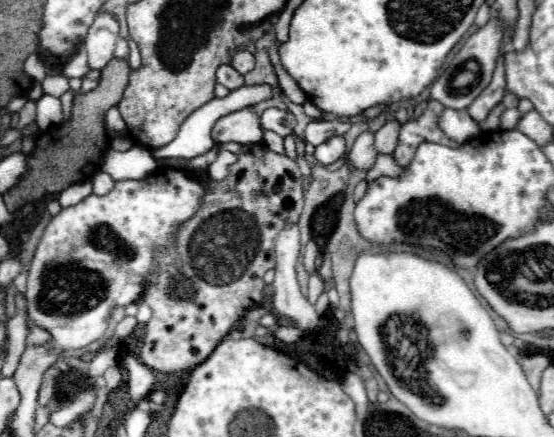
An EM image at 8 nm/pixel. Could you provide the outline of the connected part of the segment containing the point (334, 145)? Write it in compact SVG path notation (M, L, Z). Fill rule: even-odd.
M333 136L327 142L319 144L315 150L315 158L319 160L319 164L333 164L339 158L343 158L347 152L345 146L345 136Z

